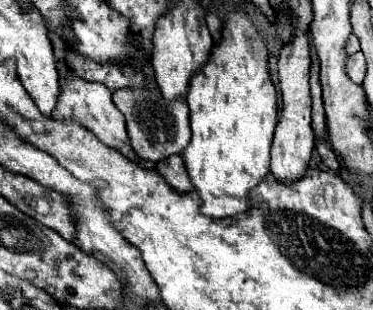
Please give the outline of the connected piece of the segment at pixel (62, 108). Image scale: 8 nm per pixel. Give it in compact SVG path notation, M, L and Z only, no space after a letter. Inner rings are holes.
M69 73L67 79L61 79L61 93L59 93L59 101L57 101L57 107L53 111L53 119L67 119L67 121L75 121L79 125L83 125L85 129L89 129L103 145L119 151L121 155L125 155L127 159L139 163L141 167L145 169L153 169L155 163L149 163L149 161L143 161L131 147L131 141L129 141L129 135L127 135L127 127L125 127L125 117L123 113L115 107L113 99L111 99L111 91L105 87L105 85L99 85L99 83L89 83L89 81L83 81L79 77L75 77L73 73Z

